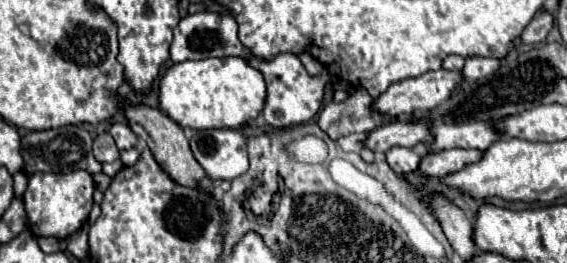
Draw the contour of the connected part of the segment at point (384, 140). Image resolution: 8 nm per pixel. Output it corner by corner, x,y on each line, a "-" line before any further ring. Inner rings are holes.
391,122
371,130
363,142
371,152
389,152
395,146
413,148
417,144
427,144
431,140
429,124
411,124
411,122

